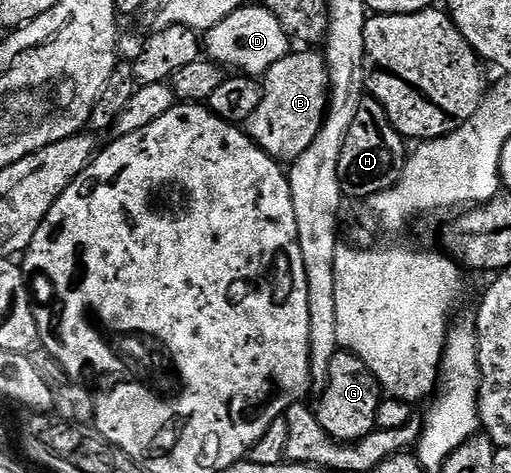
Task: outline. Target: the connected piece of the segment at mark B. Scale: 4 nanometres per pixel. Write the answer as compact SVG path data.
M291 52L280 59L272 68L267 70L262 82L262 99L260 108L252 112L250 121L245 123L244 129L251 140L259 146L265 154L270 154L282 164L293 164L301 154L308 152L312 140L322 128L326 119L328 103L330 101L330 74L326 71L326 59L321 53L297 54Z

